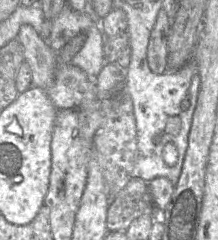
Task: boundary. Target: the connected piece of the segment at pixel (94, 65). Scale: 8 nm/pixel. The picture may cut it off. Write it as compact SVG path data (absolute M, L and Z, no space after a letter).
M100 24L90 26L82 48L70 63L82 69L89 77L96 78L106 63L103 54L104 41Z

